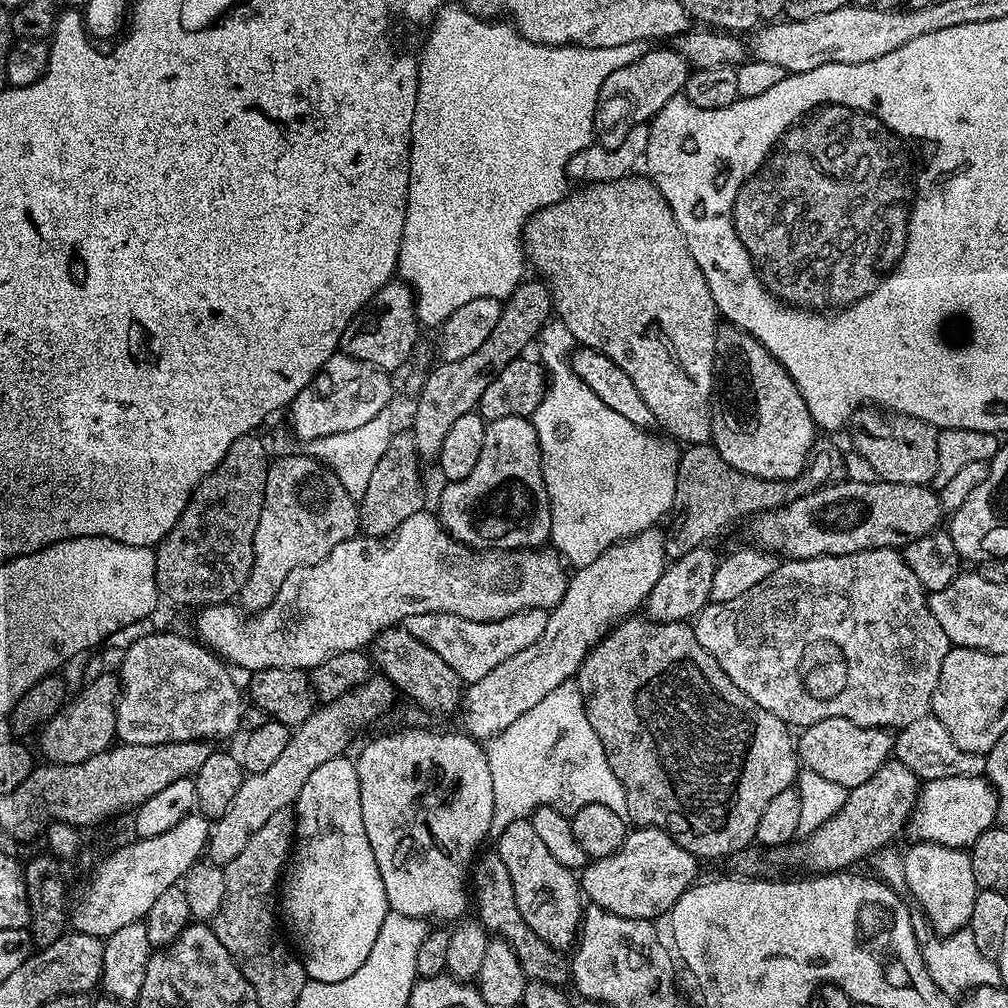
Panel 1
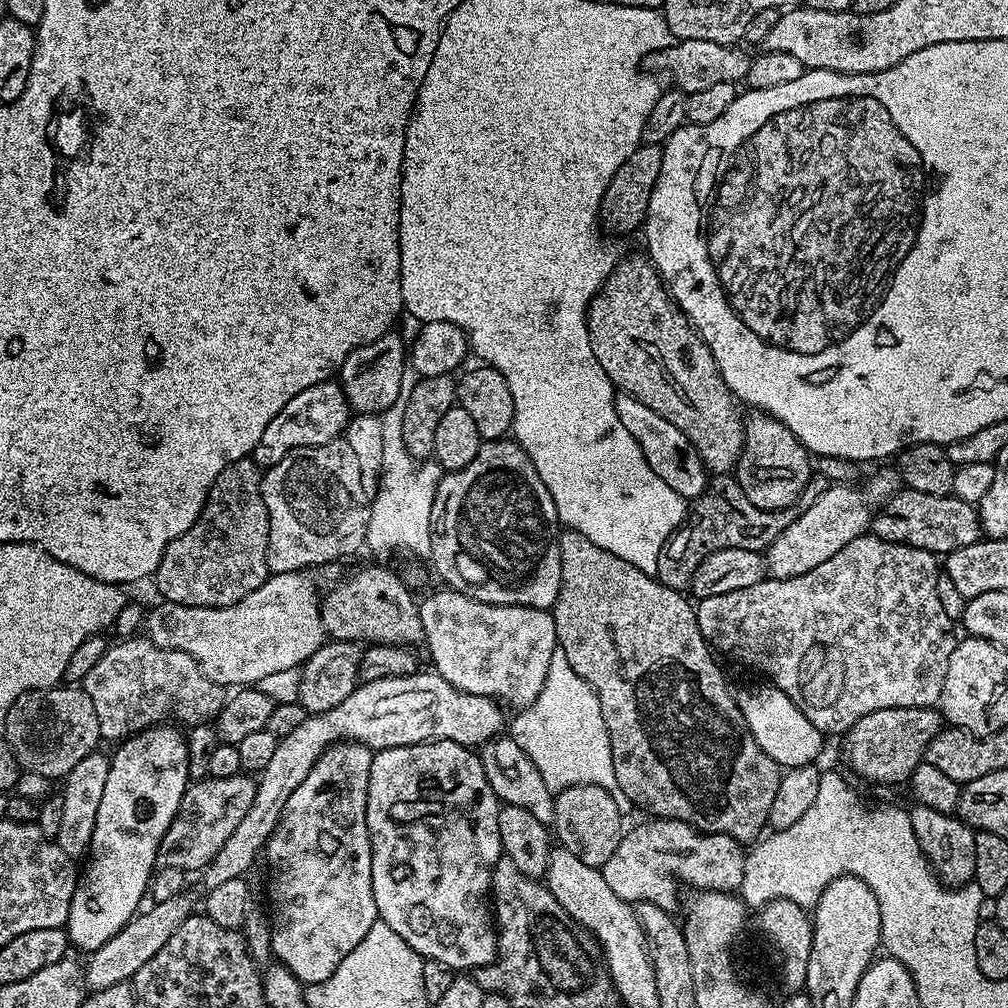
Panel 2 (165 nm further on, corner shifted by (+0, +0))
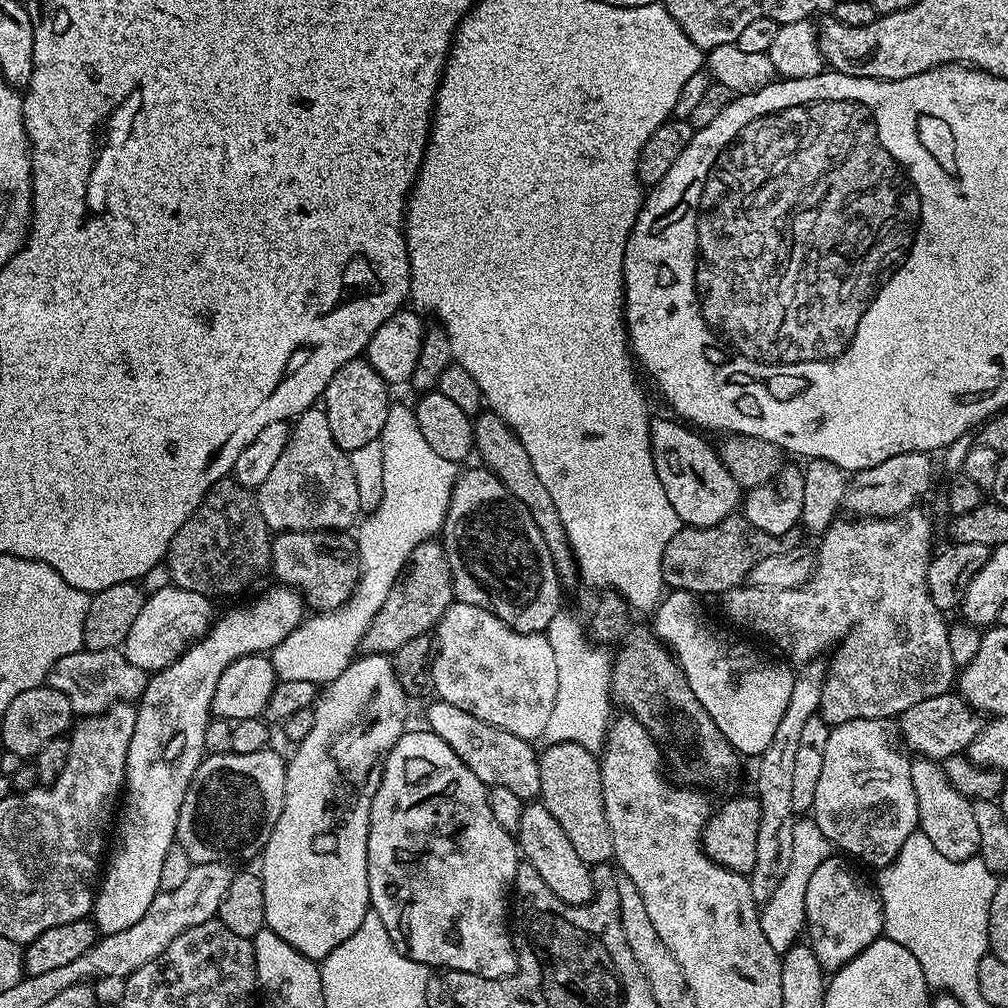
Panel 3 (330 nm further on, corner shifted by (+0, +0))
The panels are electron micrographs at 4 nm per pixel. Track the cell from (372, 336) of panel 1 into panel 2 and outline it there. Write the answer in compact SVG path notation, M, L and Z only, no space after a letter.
M395 331L387 332L382 338L363 344L342 362L338 383L353 413L381 414L397 399L406 367L406 340L404 344L403 338L396 335Z

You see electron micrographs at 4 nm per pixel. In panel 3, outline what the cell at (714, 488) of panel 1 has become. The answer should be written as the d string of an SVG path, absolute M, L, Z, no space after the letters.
M742 514L730 515L709 528L681 526L674 538L666 542L666 550L662 550L662 578L669 589L678 592L690 592L701 597L711 592L723 594L731 588L741 587L750 570L754 570L762 558L786 554L801 547L800 534L801 529L795 527L781 536L771 536L758 531Z

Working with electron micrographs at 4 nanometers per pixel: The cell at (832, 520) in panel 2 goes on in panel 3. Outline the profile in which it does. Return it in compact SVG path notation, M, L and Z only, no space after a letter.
M927 452L898 454L894 458L886 458L886 462L878 466L855 473L848 488L853 506L860 508L859 515L864 518L903 517L911 508L917 507L920 499L927 494L932 484L932 460Z

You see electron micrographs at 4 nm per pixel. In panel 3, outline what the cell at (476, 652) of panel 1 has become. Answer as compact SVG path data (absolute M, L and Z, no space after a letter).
M454 602L436 625L434 639L438 647L432 688L439 699L458 706L474 718L482 718L482 722L490 722L490 726L510 730L510 734L518 734L523 740L536 742L543 737L546 722L550 722L550 713L554 711L554 698L558 698L558 665L554 663L554 650L550 650L547 635L516 632L485 608Z

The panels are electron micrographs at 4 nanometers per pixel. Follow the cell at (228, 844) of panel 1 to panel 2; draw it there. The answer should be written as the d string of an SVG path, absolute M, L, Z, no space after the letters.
M188 894L137 911L132 920L126 922L126 926L122 926L122 930L118 930L110 942L106 942L106 946L98 946L98 950L87 957L88 964L83 965L85 985L92 992L97 992L106 990L106 986L131 981L136 972L142 970L142 966L146 966L146 962L150 962L150 958L154 958L154 954L158 954L166 942L170 942L170 934L174 934L174 930L178 930L178 926L182 926L182 922L186 922L186 918L193 915L193 912L192 900Z

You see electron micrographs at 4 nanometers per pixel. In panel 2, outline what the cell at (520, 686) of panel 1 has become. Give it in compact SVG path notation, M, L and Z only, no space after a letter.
M418 670L402 678L378 678L378 682L357 683L346 702L338 702L334 710L308 714L300 726L278 739L269 764L258 773L254 802L250 802L246 818L238 822L238 830L226 838L226 846L222 846L208 867L203 869L203 887L222 886L222 882L230 882L230 878L247 873L247 868L259 852L261 855L278 826L280 811L286 806L290 794L298 790L302 778L306 778L316 759L332 745L351 742L379 750L429 744L431 740L449 740L465 746L479 746L505 731L505 709L493 697L460 692L435 670L427 671Z

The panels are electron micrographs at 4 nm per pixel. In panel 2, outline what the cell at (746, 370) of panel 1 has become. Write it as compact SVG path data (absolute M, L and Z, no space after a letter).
M752 414L744 422L744 450L734 475L746 498L763 512L777 512L796 502L814 474L814 460L804 443L780 420L767 414Z

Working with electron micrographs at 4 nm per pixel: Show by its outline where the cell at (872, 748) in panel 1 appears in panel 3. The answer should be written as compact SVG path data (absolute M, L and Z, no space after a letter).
M952 692L926 698L926 702L918 702L918 706L910 706L910 710L899 716L898 724L904 735L903 747L909 753L916 752L912 754L925 760L942 762L946 757L967 751L970 742L981 732L984 720L979 713L972 711L962 696Z

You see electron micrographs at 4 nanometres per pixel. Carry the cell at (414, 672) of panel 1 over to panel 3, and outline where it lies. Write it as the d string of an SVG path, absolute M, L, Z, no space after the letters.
M290 532L272 536L272 570L281 585L295 588L305 605L317 613L332 612L342 607L352 597L360 582L359 563L351 556L339 556L336 552L316 552L313 556L300 556L296 560L297 537Z

